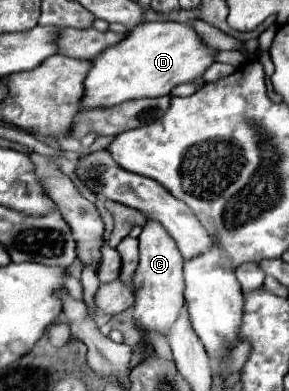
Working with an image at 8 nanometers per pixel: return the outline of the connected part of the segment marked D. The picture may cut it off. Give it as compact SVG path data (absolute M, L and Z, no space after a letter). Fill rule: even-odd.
M147 22L133 28L123 40L105 48L91 62L83 80L83 108L111 108L127 100L169 94L177 84L191 82L213 64L215 50L197 36L191 24Z

